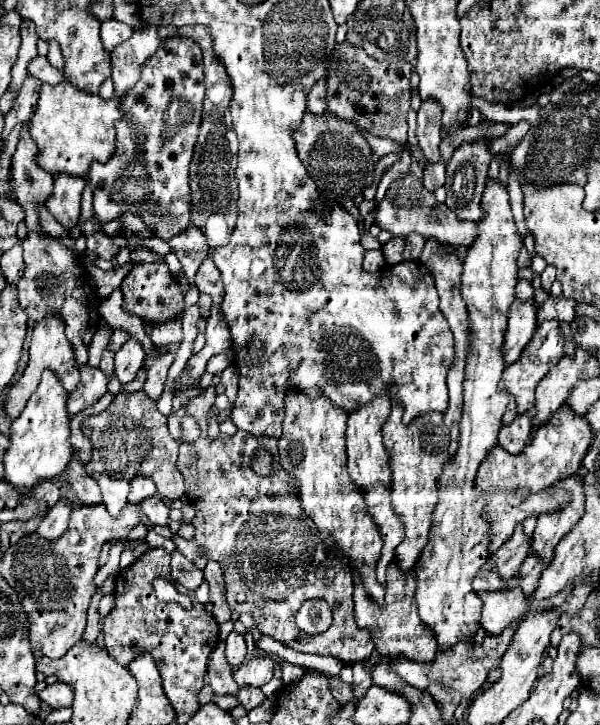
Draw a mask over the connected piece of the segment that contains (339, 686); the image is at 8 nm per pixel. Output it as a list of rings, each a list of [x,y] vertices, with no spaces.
[[[334,677],[334,695],[336,695],[336,699],[338,699],[342,705],[348,705],[348,703],[354,703],[354,705],[356,705],[356,703],[358,703],[356,695],[352,693],[352,685],[340,681],[340,677]]]

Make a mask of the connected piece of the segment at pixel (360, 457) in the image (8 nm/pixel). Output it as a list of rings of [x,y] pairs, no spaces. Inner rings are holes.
[[[386,393],[376,395],[366,405],[360,405],[356,411],[348,417],[348,429],[346,429],[346,447],[348,447],[348,473],[356,485],[360,485],[366,491],[366,507],[368,513],[374,517],[380,535],[384,539],[382,557],[376,565],[376,577],[384,585],[386,583],[386,567],[394,559],[394,549],[404,537],[404,525],[400,521],[400,515],[390,505],[390,493],[392,493],[392,471],[390,471],[390,455],[382,443],[380,427],[390,415],[390,397]]]

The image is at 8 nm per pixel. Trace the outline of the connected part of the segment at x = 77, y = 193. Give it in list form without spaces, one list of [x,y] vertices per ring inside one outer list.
[[[58,173],[54,177],[52,197],[46,201],[46,209],[66,227],[72,229],[80,217],[80,197],[84,191],[84,177],[76,179],[72,175]]]

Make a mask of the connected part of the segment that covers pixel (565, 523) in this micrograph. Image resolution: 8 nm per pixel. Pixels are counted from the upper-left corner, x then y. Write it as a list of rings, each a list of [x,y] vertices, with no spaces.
[[[572,475],[568,479],[562,479],[560,487],[568,487],[568,491],[572,491],[572,499],[568,499],[568,507],[564,507],[564,511],[540,515],[532,535],[532,551],[534,555],[538,555],[538,559],[544,565],[552,563],[554,547],[566,533],[572,531],[572,527],[580,521],[580,515],[584,515],[582,479],[576,479],[576,475]]]

